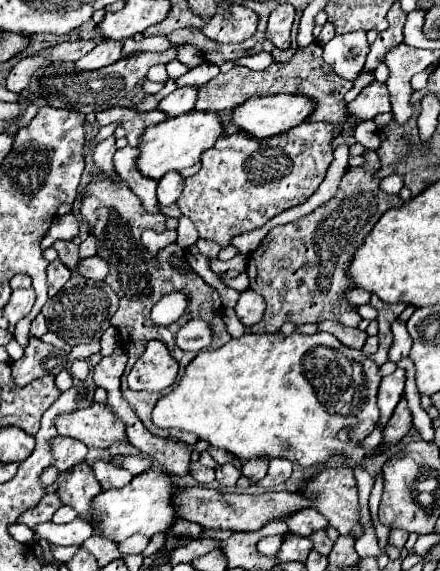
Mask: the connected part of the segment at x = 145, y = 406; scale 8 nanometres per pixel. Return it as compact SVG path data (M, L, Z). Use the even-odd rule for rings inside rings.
M123 375L123 379L121 379L121 391L123 391L123 397L129 401L129 405L131 405L131 407L137 411L139 419L145 423L145 427L147 427L149 431L153 431L153 435L159 437L170 437L170 429L162 430L159 427L155 427L155 425L153 425L153 421L151 421L151 411L153 411L155 403L157 403L157 401L163 397L163 393L131 391L131 389L129 389L129 385L127 385L125 375Z

